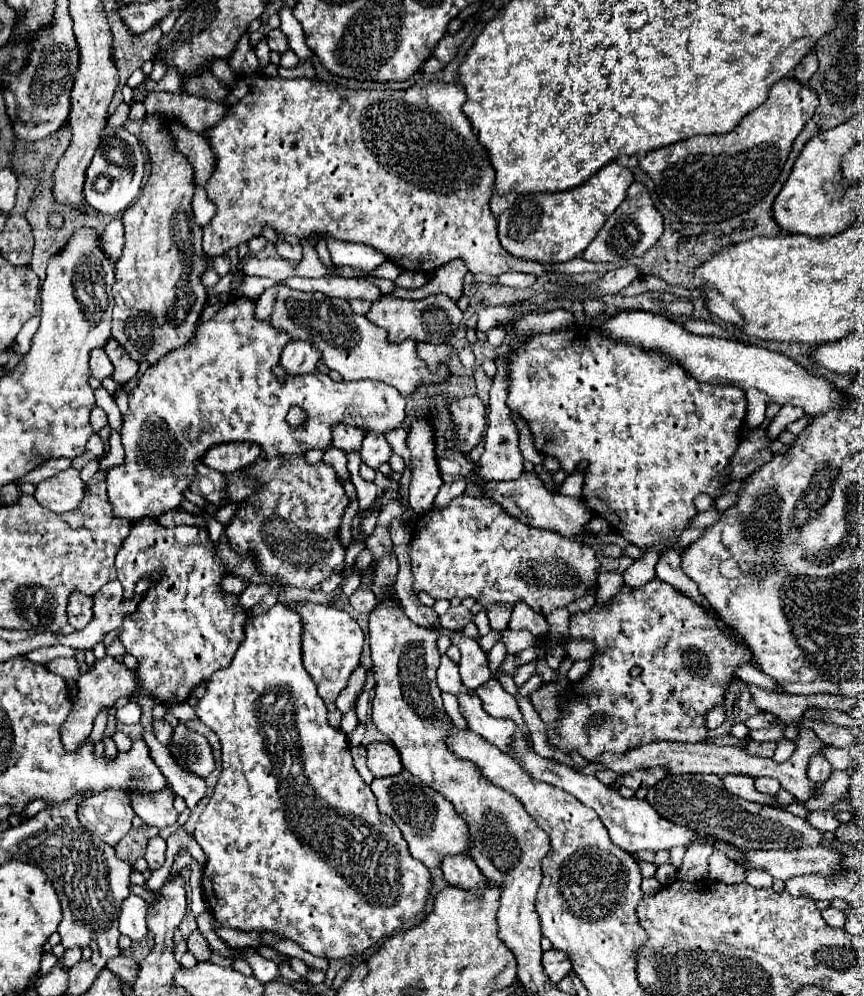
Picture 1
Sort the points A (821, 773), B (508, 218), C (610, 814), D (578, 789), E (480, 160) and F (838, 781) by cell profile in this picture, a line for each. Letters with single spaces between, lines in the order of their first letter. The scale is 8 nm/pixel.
A
B
C D
E
F

